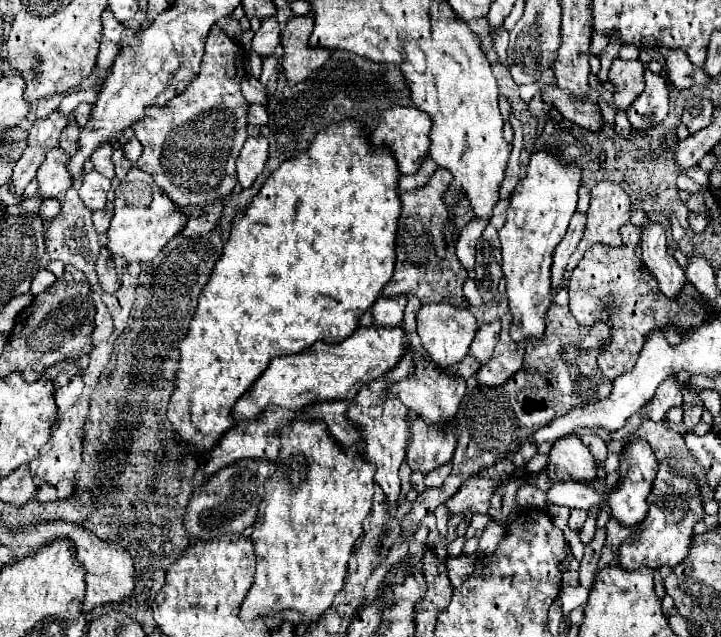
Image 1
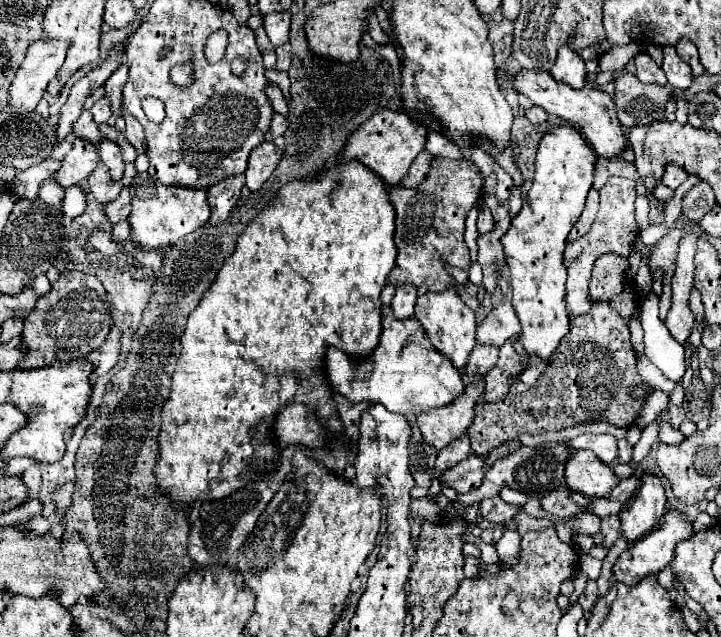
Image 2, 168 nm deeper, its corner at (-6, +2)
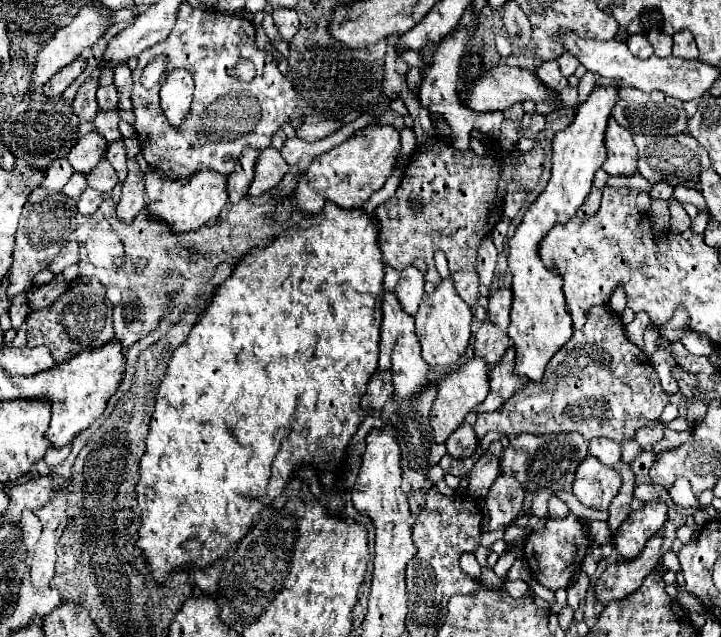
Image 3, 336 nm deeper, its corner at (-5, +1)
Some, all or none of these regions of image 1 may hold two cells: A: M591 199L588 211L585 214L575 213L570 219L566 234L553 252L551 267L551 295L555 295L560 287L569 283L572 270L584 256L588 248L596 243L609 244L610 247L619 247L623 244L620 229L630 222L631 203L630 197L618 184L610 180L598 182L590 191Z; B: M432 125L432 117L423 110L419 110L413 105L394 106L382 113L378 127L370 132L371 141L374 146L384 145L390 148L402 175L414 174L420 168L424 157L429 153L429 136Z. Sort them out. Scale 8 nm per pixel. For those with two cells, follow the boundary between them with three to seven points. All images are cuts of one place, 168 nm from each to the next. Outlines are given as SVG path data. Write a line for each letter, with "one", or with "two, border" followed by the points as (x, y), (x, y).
A: two, border (585, 214), (581, 237), (568, 258), (560, 286)
B: one

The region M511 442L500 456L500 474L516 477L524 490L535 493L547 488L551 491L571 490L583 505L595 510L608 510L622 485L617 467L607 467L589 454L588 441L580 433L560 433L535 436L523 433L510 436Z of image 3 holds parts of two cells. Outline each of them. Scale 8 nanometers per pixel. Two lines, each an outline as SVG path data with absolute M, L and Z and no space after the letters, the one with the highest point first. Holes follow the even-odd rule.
M523 433L510 436L511 442L500 456L500 474L516 477L524 490L535 493L547 488L551 491L571 490L579 463L588 457L588 441L580 433L560 433L535 436Z
M588 455L576 468L571 492L588 508L608 510L621 485L617 467L607 467Z

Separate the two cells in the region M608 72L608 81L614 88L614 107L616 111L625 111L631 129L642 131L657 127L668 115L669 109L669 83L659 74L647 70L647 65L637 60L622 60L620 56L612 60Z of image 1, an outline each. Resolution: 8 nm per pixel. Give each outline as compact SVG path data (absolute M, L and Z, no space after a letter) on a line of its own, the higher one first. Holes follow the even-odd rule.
M620 56L612 60L608 81L614 88L614 107L616 111L625 111L644 91L644 72L647 65L637 60L622 60Z
M645 69L644 91L625 110L631 129L642 131L657 127L668 115L669 83L659 74Z

